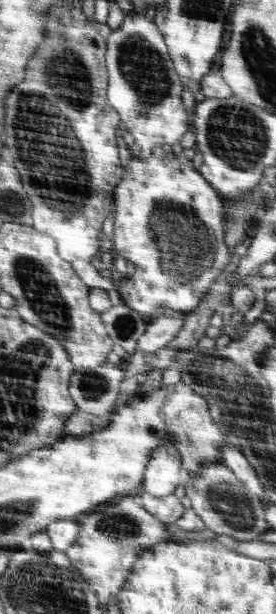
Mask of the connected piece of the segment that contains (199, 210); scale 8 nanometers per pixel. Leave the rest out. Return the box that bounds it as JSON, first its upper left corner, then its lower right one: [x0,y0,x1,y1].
[113,154,231,321]

